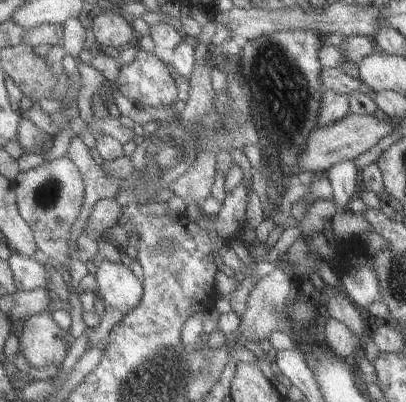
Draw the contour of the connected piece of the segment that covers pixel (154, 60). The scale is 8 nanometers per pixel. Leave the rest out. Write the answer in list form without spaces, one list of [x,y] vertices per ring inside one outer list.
[[[136,43],[136,58],[130,64],[123,65],[121,73],[117,78],[120,92],[131,101],[153,107],[170,106],[179,101],[179,84],[177,84],[176,74],[171,73],[171,68],[167,66],[165,60],[161,60],[155,54],[149,54]]]

